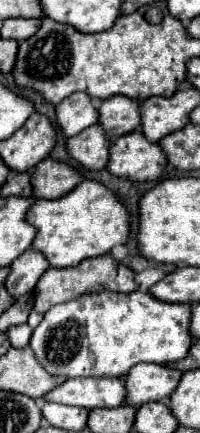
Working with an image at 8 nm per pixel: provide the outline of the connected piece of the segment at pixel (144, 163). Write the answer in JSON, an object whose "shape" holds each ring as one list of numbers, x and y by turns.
{"shape":[[142,131,126,133,112,143,108,171,132,181,156,181,168,165,158,143,150,143]]}

